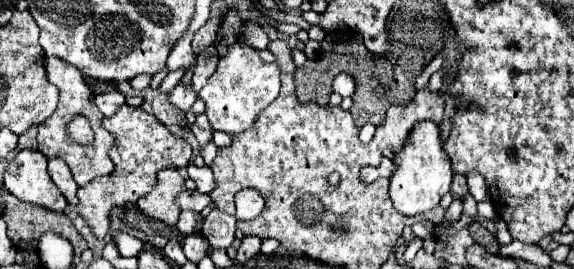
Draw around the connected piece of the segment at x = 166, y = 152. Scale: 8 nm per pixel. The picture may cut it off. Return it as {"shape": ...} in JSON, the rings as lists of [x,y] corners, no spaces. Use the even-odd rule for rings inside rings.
{"shape":[[[124,105],[112,117],[104,117],[102,125],[114,135],[114,147],[110,149],[110,159],[116,169],[106,179],[94,179],[78,189],[78,213],[94,229],[94,235],[102,239],[110,231],[110,209],[126,203],[136,203],[138,197],[150,193],[156,185],[156,173],[160,169],[180,169],[192,159],[192,147],[186,139],[176,137],[164,123],[140,107]]]}

